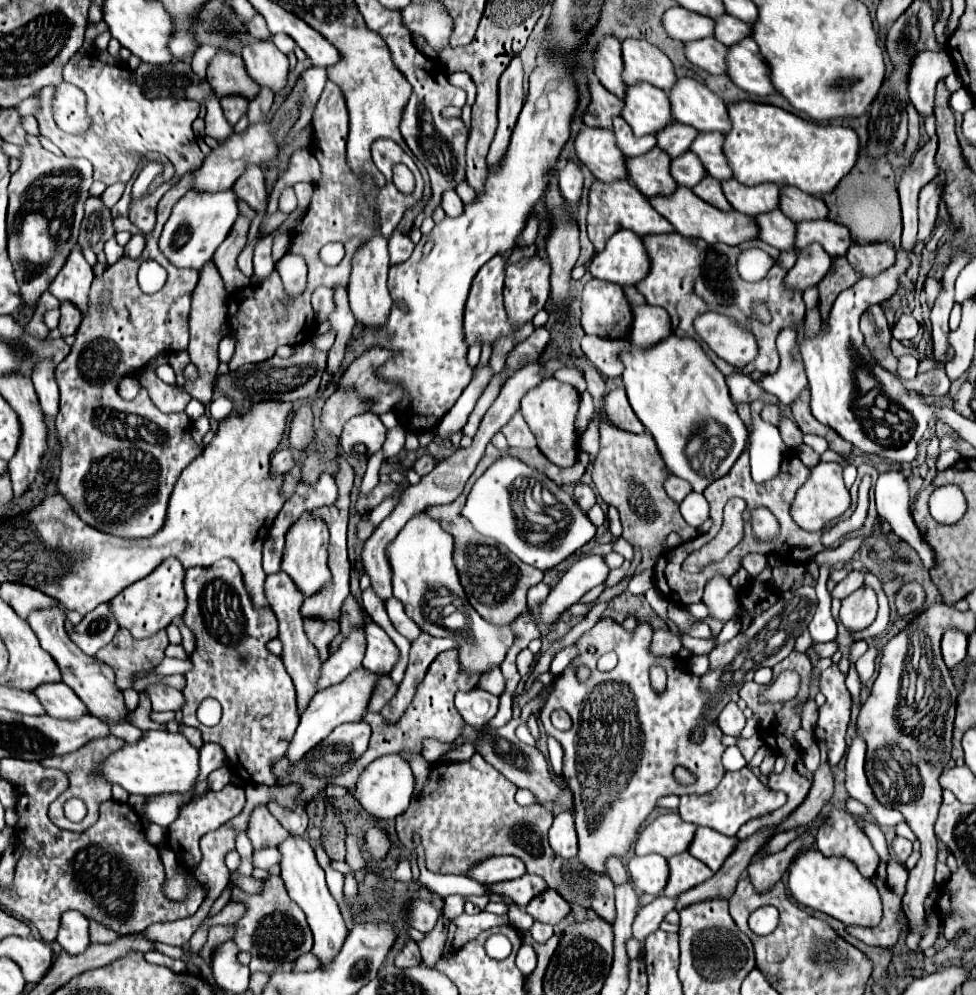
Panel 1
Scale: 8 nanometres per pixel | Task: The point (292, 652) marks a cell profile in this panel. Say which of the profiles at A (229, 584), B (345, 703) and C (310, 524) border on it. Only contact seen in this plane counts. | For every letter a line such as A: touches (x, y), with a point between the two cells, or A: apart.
A: touches (293, 684)
B: touches (309, 703)
C: touches (293, 582)

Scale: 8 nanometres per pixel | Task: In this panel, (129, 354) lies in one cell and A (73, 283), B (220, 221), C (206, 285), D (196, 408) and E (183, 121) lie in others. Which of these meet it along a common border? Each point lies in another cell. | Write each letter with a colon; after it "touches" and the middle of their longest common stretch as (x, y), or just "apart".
A: touches (88, 296)
B: touches (160, 236)
C: touches (190, 311)
D: touches (188, 416)
E: touches (181, 177)

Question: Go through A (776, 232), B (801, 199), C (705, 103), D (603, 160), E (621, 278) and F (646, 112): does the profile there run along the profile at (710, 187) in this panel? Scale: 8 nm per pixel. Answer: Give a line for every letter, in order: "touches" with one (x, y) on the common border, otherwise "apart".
A: apart
B: apart
C: apart
D: apart
E: apart
F: apart

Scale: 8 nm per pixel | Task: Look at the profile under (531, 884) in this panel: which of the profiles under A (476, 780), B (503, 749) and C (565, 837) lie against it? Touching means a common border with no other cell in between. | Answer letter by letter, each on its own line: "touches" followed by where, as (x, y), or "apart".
A: touches (539, 876)
B: apart
C: apart

